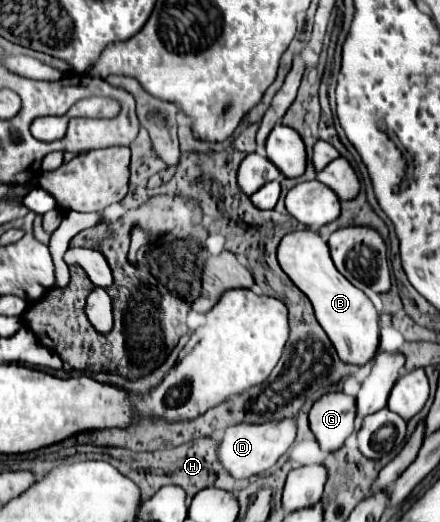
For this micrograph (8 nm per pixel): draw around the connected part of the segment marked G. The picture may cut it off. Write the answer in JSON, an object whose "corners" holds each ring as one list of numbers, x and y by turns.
{"corners":[[341,391,327,393,315,401,309,411,309,423,325,453,339,449,353,433,355,413,355,397]]}

